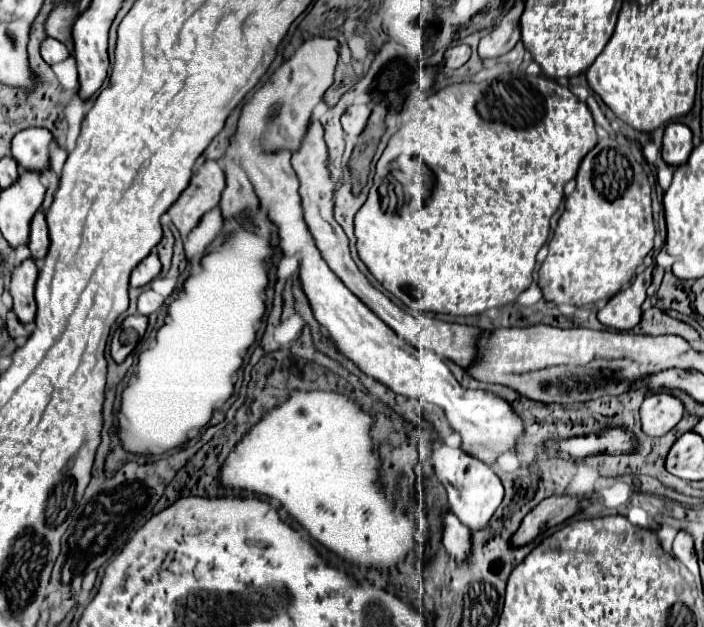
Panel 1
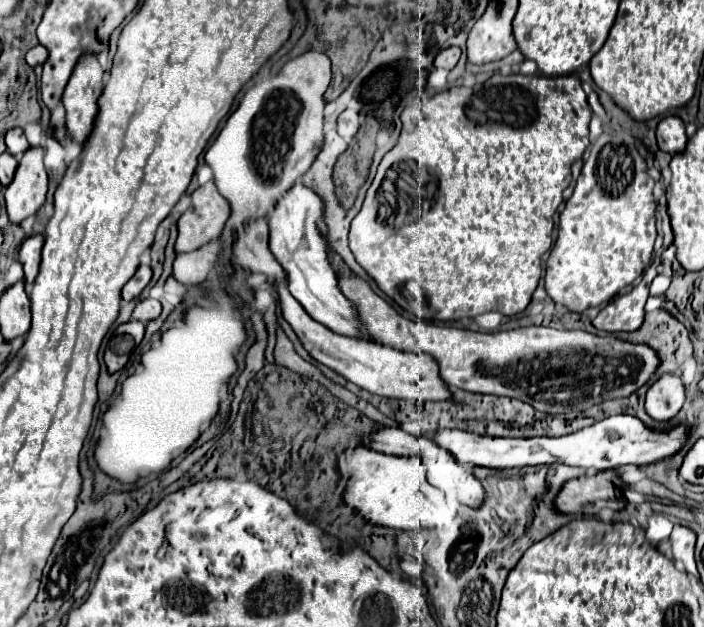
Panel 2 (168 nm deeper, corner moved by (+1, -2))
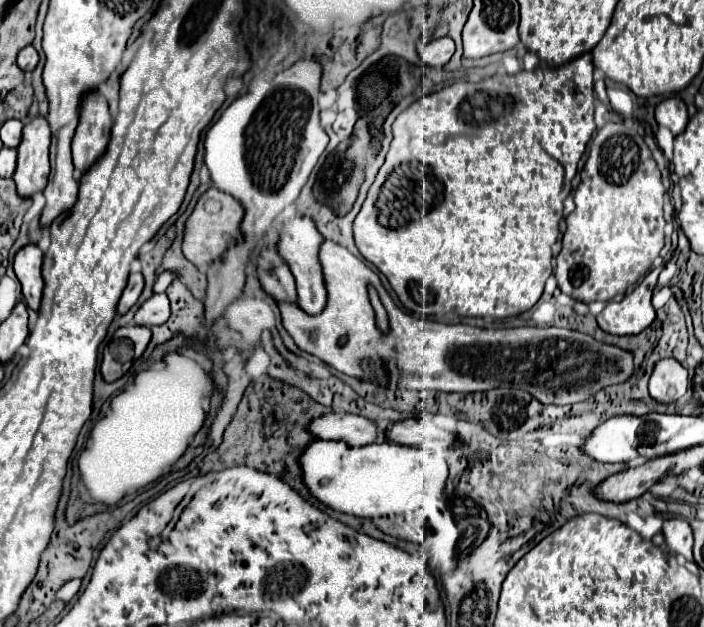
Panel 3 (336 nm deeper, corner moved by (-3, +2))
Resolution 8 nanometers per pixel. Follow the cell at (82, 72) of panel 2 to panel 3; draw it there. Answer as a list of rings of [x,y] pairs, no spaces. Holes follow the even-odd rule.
[[[91,93],[81,103],[81,119],[73,137],[73,165],[85,173],[105,153],[111,131],[111,113],[99,93]]]

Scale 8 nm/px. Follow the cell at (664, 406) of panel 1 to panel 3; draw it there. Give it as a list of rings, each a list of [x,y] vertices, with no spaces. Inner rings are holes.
[[[667,357],[655,363],[655,369],[649,379],[649,393],[653,399],[661,403],[673,403],[687,391],[687,385],[687,369],[679,361]]]

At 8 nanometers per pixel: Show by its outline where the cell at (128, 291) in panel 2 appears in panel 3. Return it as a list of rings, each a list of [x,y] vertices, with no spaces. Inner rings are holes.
[[[131,273],[129,281],[127,281],[127,287],[123,289],[123,295],[119,299],[117,315],[125,315],[137,303],[141,291],[143,291],[143,275],[141,273]]]

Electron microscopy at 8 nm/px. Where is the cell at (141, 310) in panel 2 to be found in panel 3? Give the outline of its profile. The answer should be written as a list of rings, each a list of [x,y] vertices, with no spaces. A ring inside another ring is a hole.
[[[159,293],[147,299],[137,309],[133,323],[141,327],[155,327],[155,325],[163,325],[167,319],[169,319],[169,299],[165,293]]]

